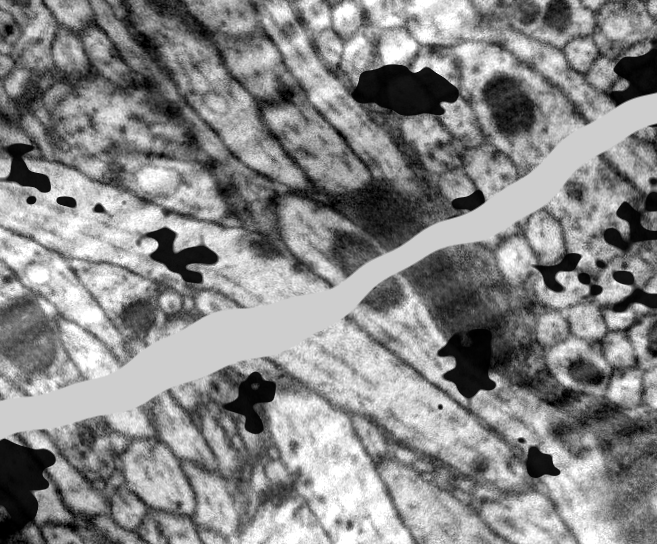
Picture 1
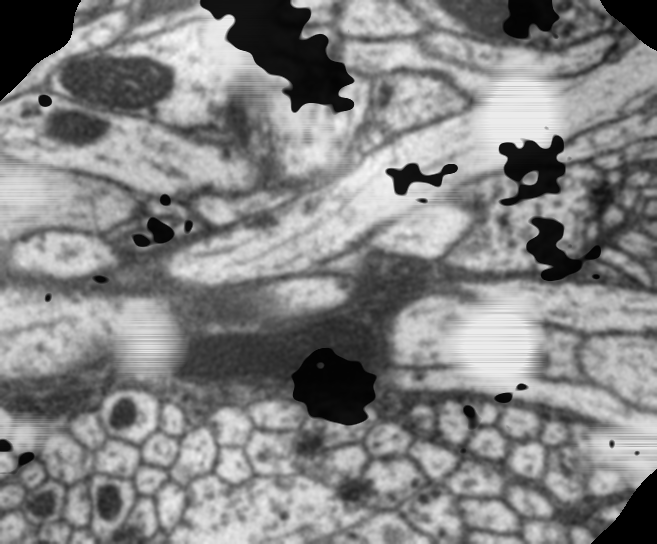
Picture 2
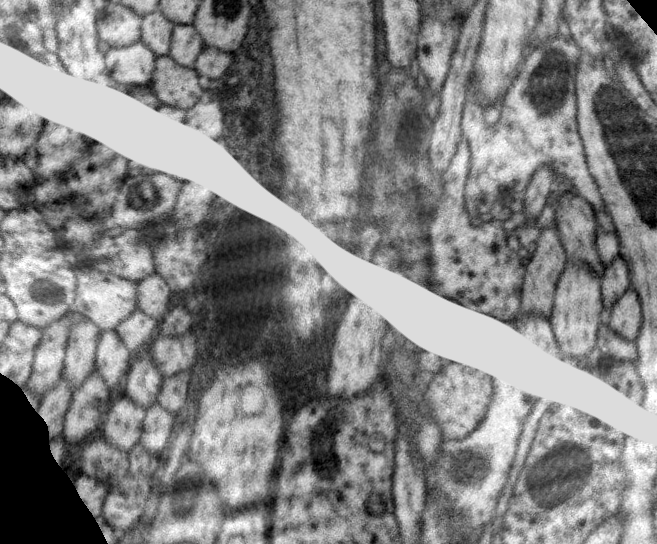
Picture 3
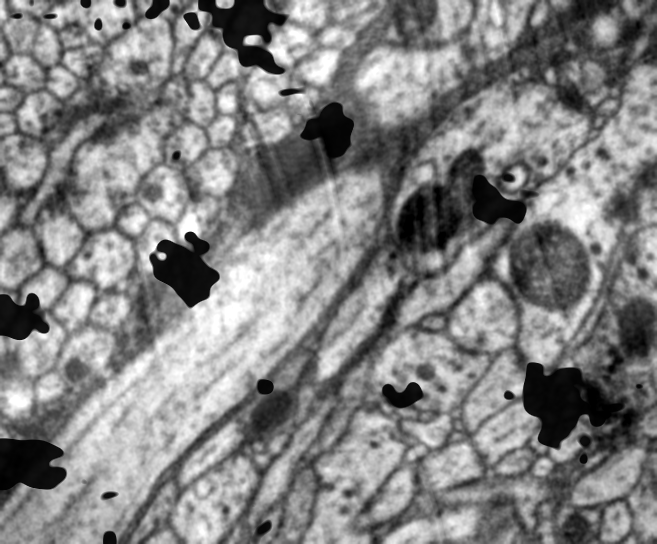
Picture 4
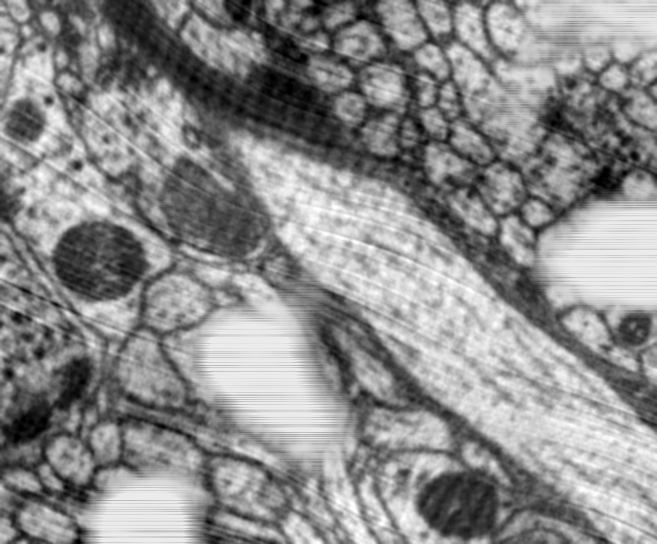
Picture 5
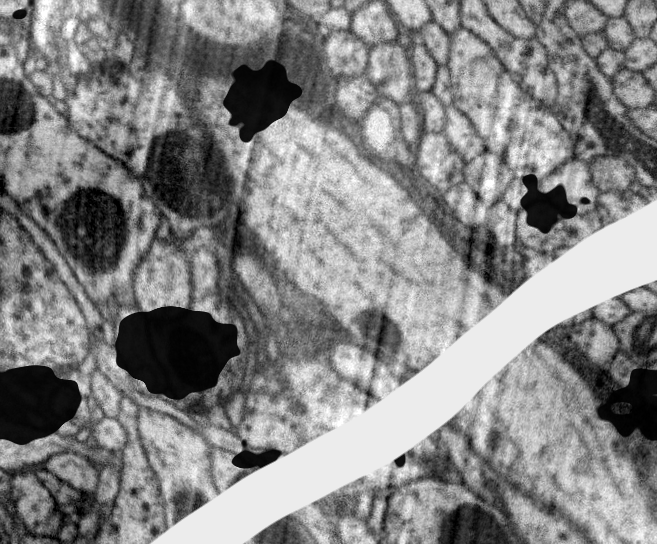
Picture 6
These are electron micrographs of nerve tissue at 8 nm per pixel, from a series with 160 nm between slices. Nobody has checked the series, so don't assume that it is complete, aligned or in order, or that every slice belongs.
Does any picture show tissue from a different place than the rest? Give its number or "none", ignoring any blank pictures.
none

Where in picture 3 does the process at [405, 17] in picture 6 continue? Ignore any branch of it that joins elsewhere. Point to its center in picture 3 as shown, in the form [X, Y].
[88, 403]

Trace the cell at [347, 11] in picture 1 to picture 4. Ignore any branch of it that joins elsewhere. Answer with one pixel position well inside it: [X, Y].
[267, 89]

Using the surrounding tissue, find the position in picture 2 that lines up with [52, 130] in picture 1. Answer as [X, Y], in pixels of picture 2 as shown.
[577, 170]

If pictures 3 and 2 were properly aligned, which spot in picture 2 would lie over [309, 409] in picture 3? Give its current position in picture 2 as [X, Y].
[438, 272]

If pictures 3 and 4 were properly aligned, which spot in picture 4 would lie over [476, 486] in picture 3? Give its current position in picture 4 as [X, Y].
[577, 260]

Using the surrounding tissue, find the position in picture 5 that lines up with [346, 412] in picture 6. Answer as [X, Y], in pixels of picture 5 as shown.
[369, 425]

